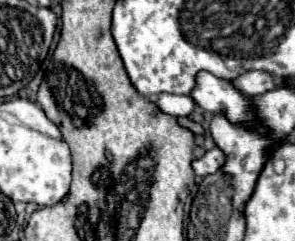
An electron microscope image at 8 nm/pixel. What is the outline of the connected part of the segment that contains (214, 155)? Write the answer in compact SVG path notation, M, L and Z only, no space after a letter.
M214 147L214 149L208 151L202 159L196 159L196 161L192 163L192 167L194 167L196 175L206 177L206 175L210 175L210 173L216 173L216 171L224 165L224 161L226 161L224 153L222 153L218 147Z

